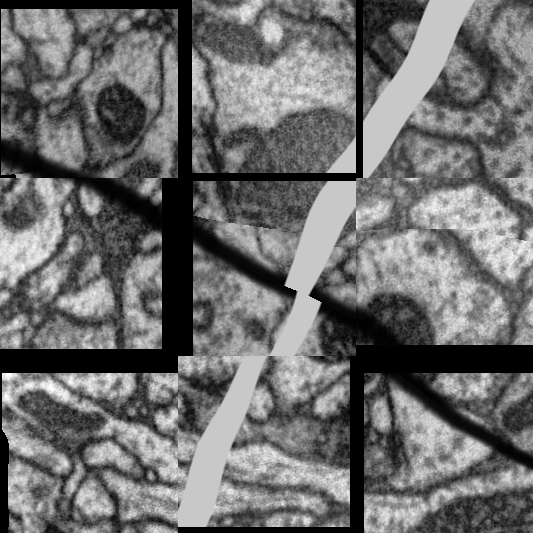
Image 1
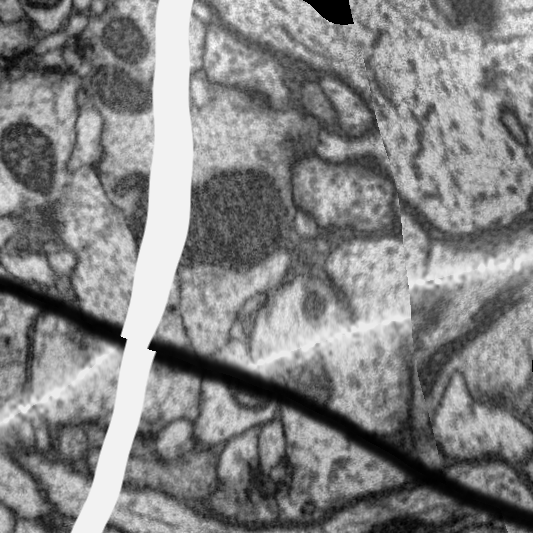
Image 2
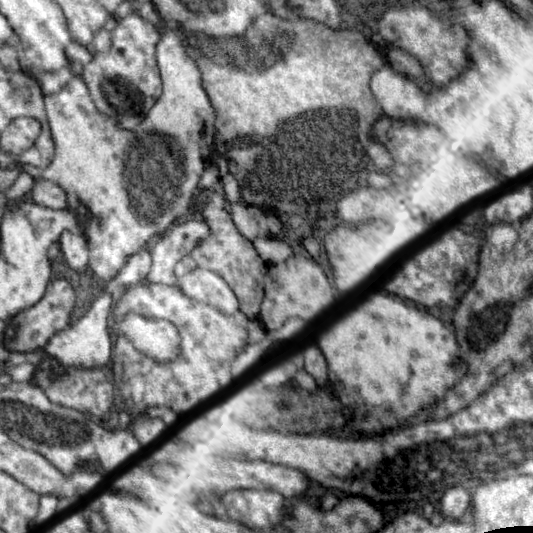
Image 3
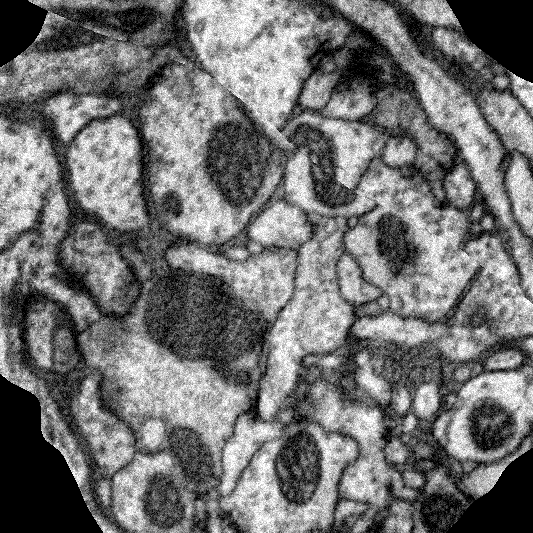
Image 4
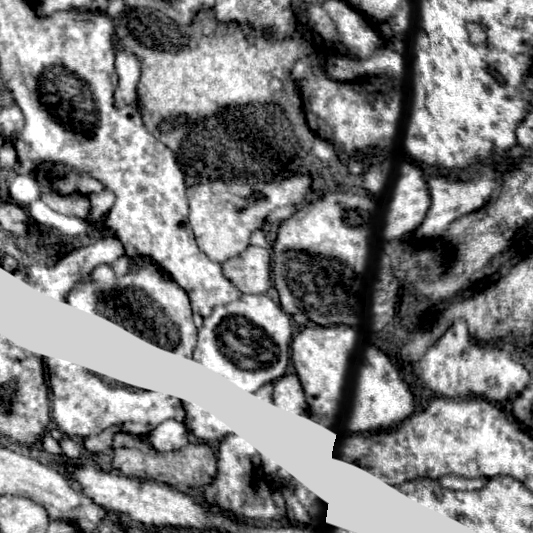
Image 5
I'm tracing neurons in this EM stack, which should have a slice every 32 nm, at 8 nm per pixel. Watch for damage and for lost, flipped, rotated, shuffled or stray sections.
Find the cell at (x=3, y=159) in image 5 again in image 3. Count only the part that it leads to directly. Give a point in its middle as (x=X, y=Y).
(x=45, y=193)

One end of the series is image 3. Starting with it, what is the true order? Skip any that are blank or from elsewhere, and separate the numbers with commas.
3, 1, 4, 2, 5

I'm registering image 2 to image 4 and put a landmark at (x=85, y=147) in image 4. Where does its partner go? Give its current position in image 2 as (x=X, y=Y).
(x=412, y=254)

